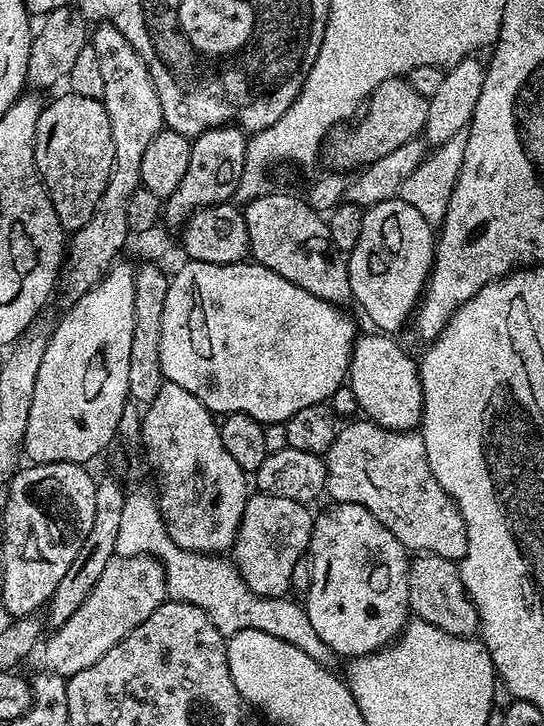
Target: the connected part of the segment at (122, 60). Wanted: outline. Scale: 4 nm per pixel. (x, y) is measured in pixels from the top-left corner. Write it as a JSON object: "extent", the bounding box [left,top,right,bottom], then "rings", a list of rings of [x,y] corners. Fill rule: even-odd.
{"extent":[62,26,163,302],"rings":[[[100,26],[91,33],[90,47],[98,54],[100,73],[104,84],[104,109],[110,118],[110,134],[114,138],[114,166],[110,170],[110,182],[86,226],[71,233],[70,243],[66,248],[66,263],[62,268],[62,292],[65,301],[71,302],[82,298],[103,278],[112,265],[121,259],[120,251],[124,243],[130,240],[127,228],[126,212],[131,195],[142,187],[142,158],[150,142],[163,132],[162,104],[158,102],[158,92],[150,78],[146,62],[126,42],[126,38],[111,26]]]}

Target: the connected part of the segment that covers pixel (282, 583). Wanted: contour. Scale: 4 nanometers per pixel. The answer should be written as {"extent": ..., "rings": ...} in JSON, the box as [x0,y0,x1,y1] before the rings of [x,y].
{"extent":[230,491,313,596],"rings":[[[262,491],[249,495],[244,501],[244,513],[240,519],[240,525],[236,531],[236,543],[230,549],[231,559],[240,571],[240,576],[250,586],[255,596],[288,596],[292,582],[291,575],[293,567],[298,558],[309,551],[312,543],[312,521],[313,513],[308,513],[305,505],[294,502],[290,498],[271,496]]]}

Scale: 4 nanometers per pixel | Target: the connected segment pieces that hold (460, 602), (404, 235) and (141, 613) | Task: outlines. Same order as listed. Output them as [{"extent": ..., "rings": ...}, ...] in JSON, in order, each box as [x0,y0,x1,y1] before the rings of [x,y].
[{"extent":[408,552,480,638],"rings":[[[433,552],[411,557],[408,566],[408,606],[415,619],[430,622],[430,626],[438,626],[438,630],[446,630],[446,634],[472,638],[480,627],[480,615],[462,582],[457,561],[447,560]]]},{"extent":[347,198,436,334],"rings":[[[399,198],[387,200],[386,202],[378,202],[373,208],[365,211],[362,218],[362,234],[358,234],[358,242],[354,246],[352,252],[347,253],[348,273],[350,274],[350,290],[352,291],[352,300],[360,303],[360,308],[366,315],[372,319],[373,329],[379,330],[384,334],[396,334],[396,331],[403,326],[404,323],[413,319],[414,313],[419,305],[421,296],[428,282],[428,275],[432,273],[432,257],[436,255],[436,236],[434,235],[433,225],[426,222],[426,218],[422,218],[422,214],[418,214],[418,210],[414,210],[414,206],[407,204],[405,200]]]},{"extent":[42,556,167,678],"rings":[[[113,556],[110,562],[106,562],[106,570],[102,570],[102,578],[94,582],[90,598],[86,598],[86,602],[78,606],[77,612],[51,633],[52,637],[48,636],[43,641],[42,650],[44,648],[44,660],[48,663],[47,671],[67,678],[78,674],[78,670],[86,670],[86,666],[94,666],[94,662],[98,662],[98,658],[102,658],[106,650],[118,646],[118,642],[122,642],[122,638],[126,638],[130,630],[142,626],[142,622],[146,622],[146,618],[150,618],[154,610],[158,610],[158,606],[166,599],[167,590],[164,568],[159,560],[152,556]]]}]

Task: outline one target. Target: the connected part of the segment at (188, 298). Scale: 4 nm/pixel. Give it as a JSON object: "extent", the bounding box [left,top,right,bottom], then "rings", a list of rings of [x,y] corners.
{"extent":[158,260,357,425],"rings":[[[188,260],[177,270],[176,276],[174,272],[168,281],[166,306],[162,306],[162,332],[158,342],[158,358],[165,381],[182,386],[182,390],[190,390],[190,394],[194,394],[194,398],[198,398],[206,405],[209,412],[241,412],[259,420],[263,425],[283,424],[285,420],[298,414],[298,410],[303,410],[305,406],[331,401],[334,393],[347,381],[348,362],[352,358],[352,346],[357,335],[357,329],[352,329],[352,320],[344,313],[344,310],[338,311],[337,305],[326,302],[322,298],[314,298],[314,294],[302,290],[302,286],[294,286],[294,282],[286,282],[282,274],[274,274],[274,270],[266,266],[255,262],[211,264]]]}

